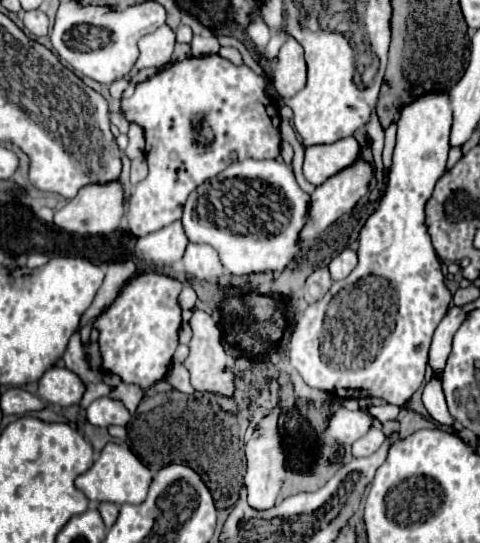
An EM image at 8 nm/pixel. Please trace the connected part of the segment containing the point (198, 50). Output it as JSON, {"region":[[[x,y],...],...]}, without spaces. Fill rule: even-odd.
{"region":[[[196,36],[192,40],[192,54],[194,56],[206,56],[206,54],[216,54],[220,48],[218,40],[216,38],[202,38],[202,36]]]}

